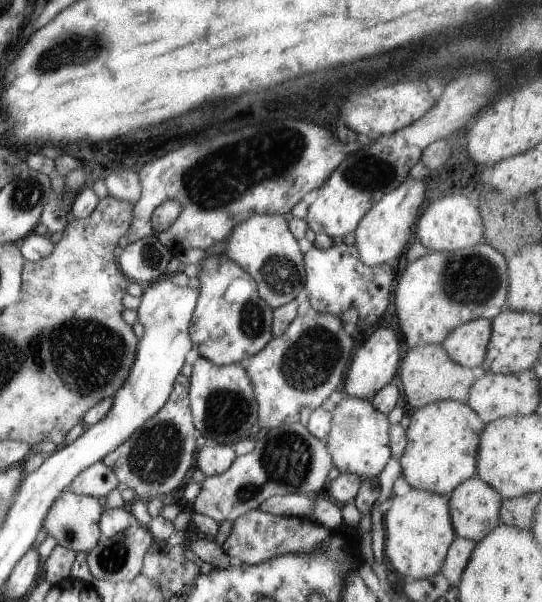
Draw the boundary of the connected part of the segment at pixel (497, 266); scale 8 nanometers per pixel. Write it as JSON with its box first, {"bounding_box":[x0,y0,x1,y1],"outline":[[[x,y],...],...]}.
{"bounding_box":[393,242,508,349],"outline":[[[484,242],[448,253],[430,251],[410,263],[393,289],[396,315],[408,349],[426,344],[441,344],[451,331],[467,321],[476,318],[493,320],[507,302],[508,278],[504,256]]]}

